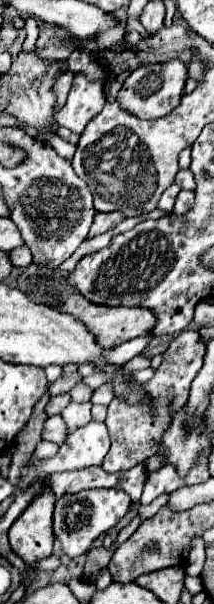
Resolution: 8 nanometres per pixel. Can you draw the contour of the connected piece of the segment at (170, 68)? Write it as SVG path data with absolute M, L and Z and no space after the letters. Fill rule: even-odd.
M170 60L164 64L146 64L136 68L124 82L120 94L118 94L118 104L142 118L142 120L150 120L150 118L160 118L170 114L178 104L180 104L180 96L184 92L184 84L186 84L186 66L180 60Z

